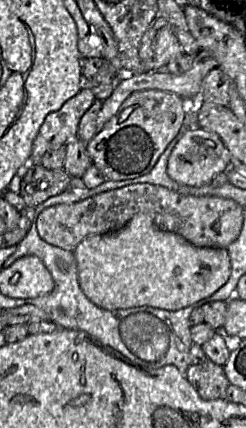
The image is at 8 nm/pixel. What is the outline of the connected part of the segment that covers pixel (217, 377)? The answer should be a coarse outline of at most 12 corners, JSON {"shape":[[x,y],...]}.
{"shape":[[207,359],[186,378],[203,400],[226,399],[222,366]]}

